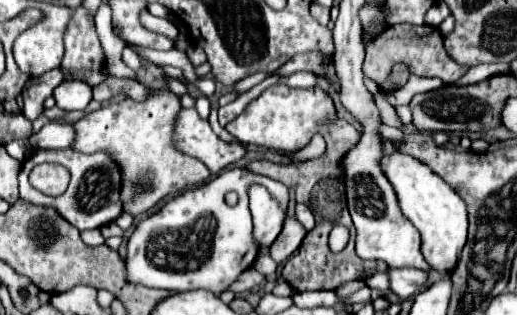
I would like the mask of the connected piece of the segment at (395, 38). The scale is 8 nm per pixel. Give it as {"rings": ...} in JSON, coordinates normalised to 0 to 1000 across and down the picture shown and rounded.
{"rings":[[[776,73],[776,79],[764,79],[760,92],[752,92],[752,105],[745,105],[745,117],[737,117],[737,130],[729,130],[729,143],[710,143],[702,232],[706,232],[706,244],[714,244],[729,270],[737,270],[741,283],[756,289],[752,232],[764,200],[783,200],[791,213],[791,225],[810,244],[849,244],[865,270],[876,270],[907,225],[903,206],[888,206],[876,181],[868,181],[868,168],[861,162],[861,143],[857,143],[853,98],[834,79]]]}

